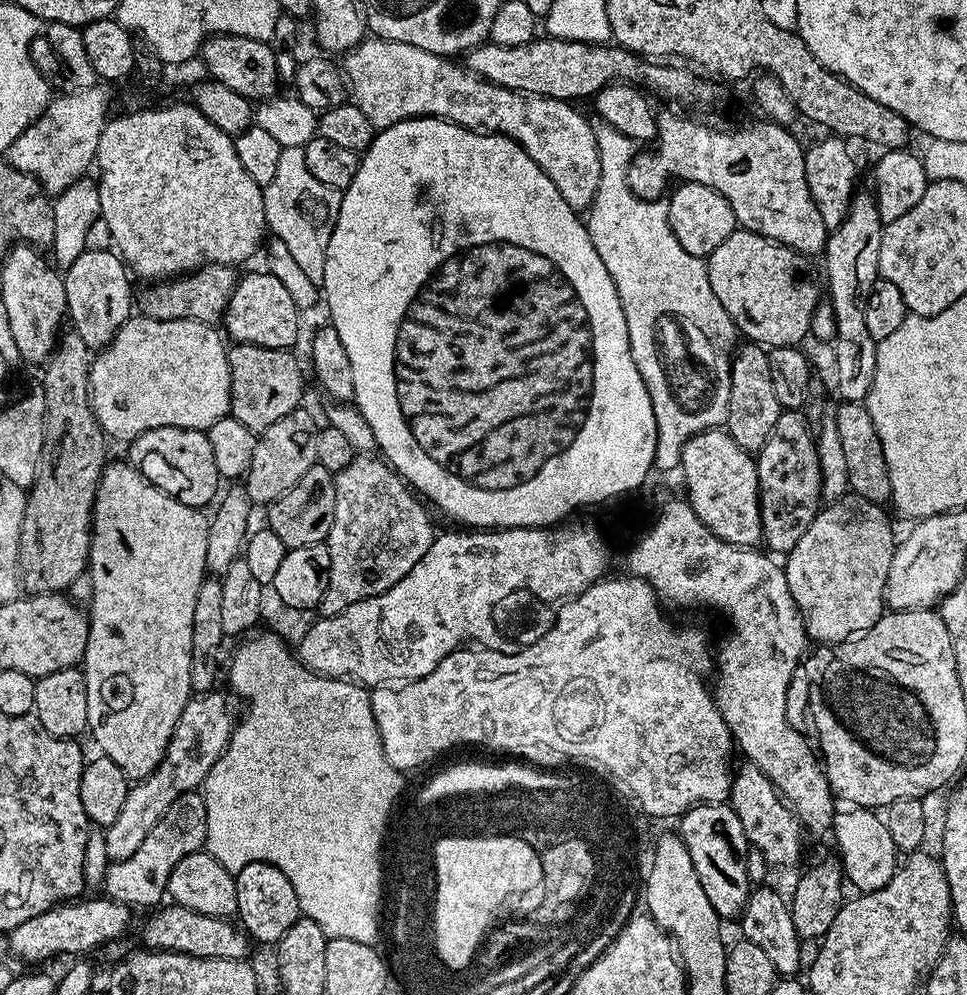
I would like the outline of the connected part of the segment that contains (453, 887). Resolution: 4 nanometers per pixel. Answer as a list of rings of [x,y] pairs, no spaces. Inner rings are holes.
[[[466,834],[463,840],[444,840],[438,850],[436,912],[438,958],[441,965],[445,969],[472,968],[485,937],[497,923],[496,904],[500,904],[508,892],[536,884],[536,876],[540,876],[540,864],[536,864],[536,856],[532,856],[530,846],[524,840],[495,834]]]

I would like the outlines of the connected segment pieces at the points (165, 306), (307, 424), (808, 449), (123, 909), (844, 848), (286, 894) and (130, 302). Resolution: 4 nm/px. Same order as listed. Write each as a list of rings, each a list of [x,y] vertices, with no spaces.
[[[207,264],[204,268],[198,268],[195,272],[189,272],[173,279],[171,282],[156,282],[153,288],[148,288],[138,296],[138,312],[141,316],[149,316],[155,320],[197,320],[203,324],[215,325],[224,315],[228,303],[232,297],[232,291],[236,289],[238,272],[235,267],[226,264]]]
[[[307,407],[296,408],[286,418],[274,422],[274,426],[266,426],[266,430],[259,433],[254,446],[254,458],[250,461],[250,470],[246,477],[248,497],[253,505],[267,506],[274,503],[310,466],[316,464],[318,454],[318,423],[306,410]]]
[[[800,410],[781,411],[778,422],[774,425],[774,431],[770,438],[766,438],[766,446],[762,446],[756,456],[756,469],[758,470],[758,486],[760,487],[760,517],[762,518],[763,543],[768,543],[767,551],[772,554],[781,552],[787,554],[798,546],[798,538],[810,530],[810,522],[814,522],[816,515],[820,513],[822,501],[822,470],[818,462],[818,450],[814,439],[814,432],[808,429],[804,421],[805,413]]]
[[[107,898],[84,899],[51,908],[49,912],[38,914],[12,929],[10,939],[13,954],[24,960],[48,960],[51,956],[62,955],[63,952],[76,956],[79,952],[103,949],[105,944],[123,940],[129,935],[127,932],[132,924],[133,912],[129,905]]]
[[[855,806],[837,811],[830,832],[836,835],[835,851],[844,866],[847,883],[851,887],[853,884],[857,893],[873,892],[890,882],[897,870],[894,864],[896,847],[890,839],[890,830],[886,830],[883,819],[875,811]]]
[[[250,862],[242,866],[240,872],[235,873],[236,893],[238,894],[238,923],[253,941],[260,944],[275,946],[294,926],[294,922],[301,919],[300,899],[290,886],[290,878],[278,870],[278,866],[266,862]]]
[[[85,251],[63,273],[68,310],[67,319],[90,350],[99,350],[110,343],[118,330],[134,312],[134,292],[129,269],[115,251]]]

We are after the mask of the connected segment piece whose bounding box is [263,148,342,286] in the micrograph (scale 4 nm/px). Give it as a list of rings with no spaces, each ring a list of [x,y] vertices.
[[[281,148],[278,154],[278,174],[274,182],[263,185],[264,222],[267,231],[286,246],[289,255],[303,274],[317,286],[323,285],[326,270],[326,246],[338,222],[342,192],[318,182],[306,166],[303,148]]]

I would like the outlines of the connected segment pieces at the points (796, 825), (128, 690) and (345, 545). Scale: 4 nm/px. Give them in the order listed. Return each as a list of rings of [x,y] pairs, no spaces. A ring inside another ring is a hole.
[[[747,762],[741,763],[741,768],[735,769],[732,777],[730,806],[734,814],[738,814],[738,822],[742,822],[742,830],[746,834],[749,845],[761,851],[769,866],[781,864],[788,868],[800,860],[800,851],[804,848],[804,840],[800,837],[802,825],[797,820],[792,809],[785,804],[775,786],[758,770],[758,766]]]
[[[109,463],[104,469],[96,505],[92,511],[92,548],[88,551],[90,571],[93,576],[92,599],[90,601],[90,619],[88,621],[88,641],[82,661],[82,671],[86,678],[86,718],[88,732],[96,739],[96,744],[103,755],[112,759],[128,777],[129,781],[145,780],[162,762],[170,740],[174,734],[174,726],[178,726],[178,718],[182,718],[182,710],[193,695],[190,686],[190,654],[192,653],[192,623],[194,622],[194,598],[198,594],[198,586],[206,579],[206,538],[208,537],[209,517],[198,508],[191,508],[174,497],[167,496],[132,467],[131,463]]]
[[[353,455],[350,466],[335,473],[335,477],[334,526],[330,526],[326,541],[332,569],[328,589],[318,605],[326,616],[337,616],[348,606],[354,606],[354,602],[382,594],[402,582],[422,554],[432,548],[434,539],[425,505],[379,455]]]

